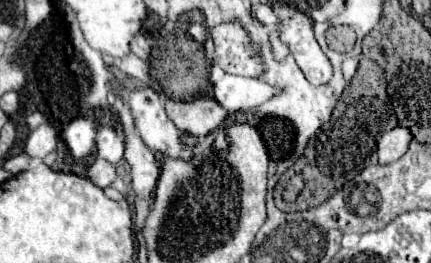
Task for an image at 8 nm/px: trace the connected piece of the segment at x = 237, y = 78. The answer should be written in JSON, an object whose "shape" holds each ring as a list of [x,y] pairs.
{"shape":[[[224,75],[214,87],[216,101],[232,113],[250,111],[252,107],[258,107],[276,93],[276,89],[268,83],[242,75]]]}

